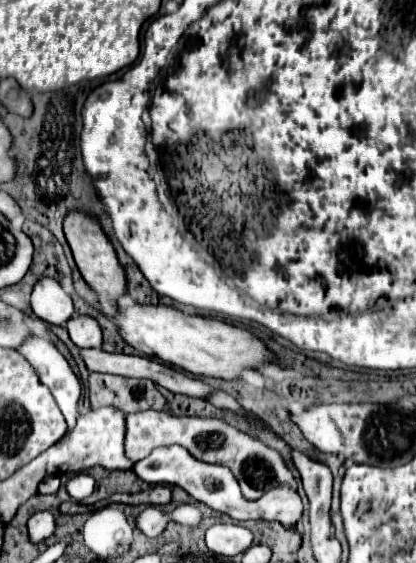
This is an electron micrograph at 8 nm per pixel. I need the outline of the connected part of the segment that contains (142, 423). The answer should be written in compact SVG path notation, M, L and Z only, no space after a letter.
M142 411L126 417L126 425L126 455L134 463L144 459L154 447L176 443L186 447L200 461L228 467L236 475L246 499L260 499L264 493L268 493L268 489L274 489L276 485L288 485L290 489L298 487L292 471L276 449L266 447L256 437L232 427L222 419L186 415L178 417L166 411Z

